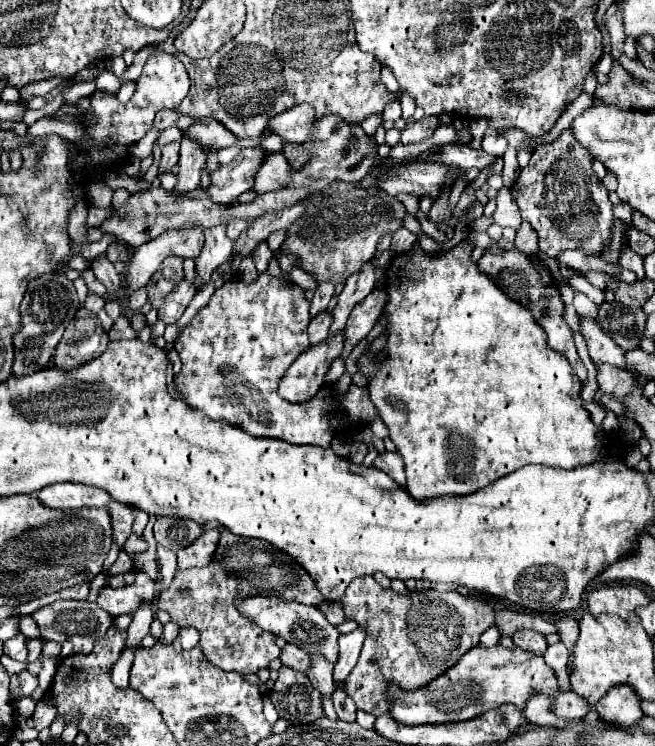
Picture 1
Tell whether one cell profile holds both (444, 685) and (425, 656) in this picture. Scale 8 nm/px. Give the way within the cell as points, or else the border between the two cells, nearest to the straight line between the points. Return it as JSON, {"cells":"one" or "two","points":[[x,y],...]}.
{"cells":"two","points":[[415,691],[426,689],[432,681],[435,681],[435,678],[446,674],[447,670],[455,667],[455,664],[460,659]]}

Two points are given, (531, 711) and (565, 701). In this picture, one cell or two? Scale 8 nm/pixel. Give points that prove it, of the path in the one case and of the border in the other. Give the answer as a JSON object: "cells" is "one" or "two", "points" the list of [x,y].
{"cells":"two","points":[[554,697],[550,701],[549,710],[557,718],[560,718],[561,720],[572,721]]}

